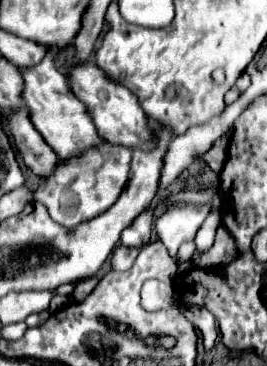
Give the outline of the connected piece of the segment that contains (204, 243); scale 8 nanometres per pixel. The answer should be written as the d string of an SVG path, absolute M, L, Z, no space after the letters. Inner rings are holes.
M220 212L208 216L208 220L204 220L202 228L198 230L196 234L196 252L206 252L210 248L210 244L214 244L214 234L216 234L216 228L220 224Z

